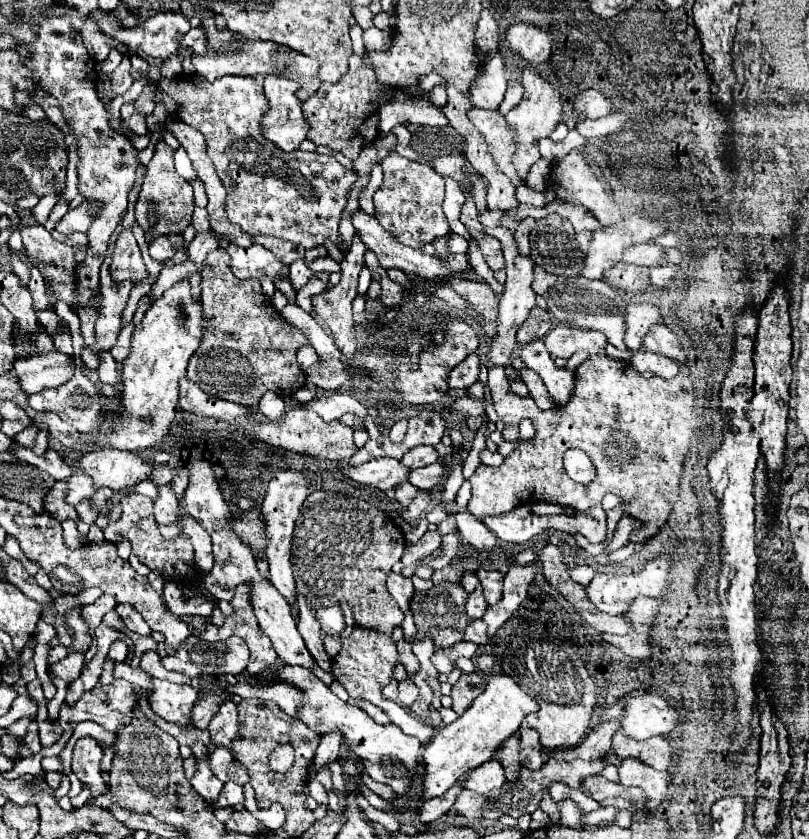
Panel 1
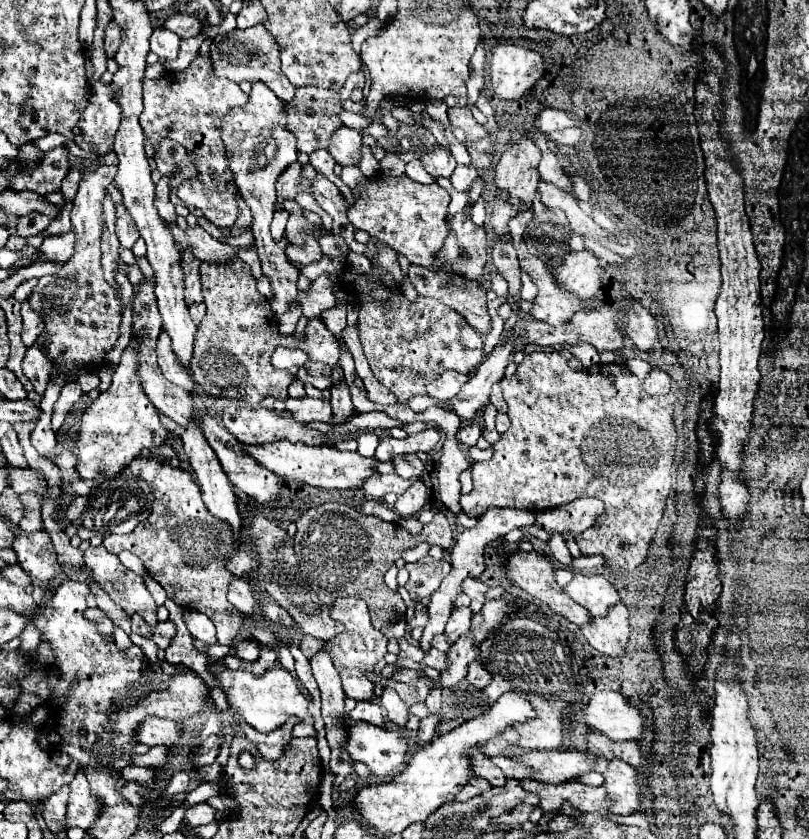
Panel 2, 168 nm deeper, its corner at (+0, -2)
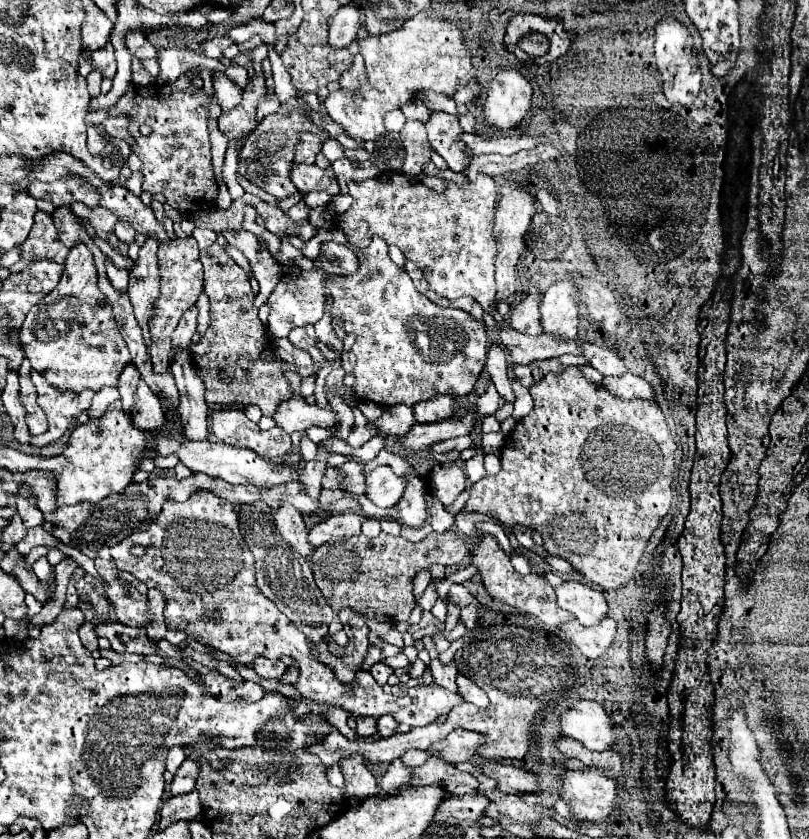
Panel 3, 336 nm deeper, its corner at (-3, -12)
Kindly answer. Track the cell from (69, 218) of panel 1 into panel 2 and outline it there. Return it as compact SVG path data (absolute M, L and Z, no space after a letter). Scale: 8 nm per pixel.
M64 233L60 237L46 237L42 241L42 245L38 247L38 253L34 255L24 255L18 257L10 267L8 267L8 275L14 275L20 267L28 267L34 265L38 261L46 261L46 263L66 263L70 259L74 251L74 233Z

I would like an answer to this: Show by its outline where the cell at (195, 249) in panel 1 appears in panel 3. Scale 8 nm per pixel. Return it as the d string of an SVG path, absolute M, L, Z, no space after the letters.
M195 305L185 311L185 315L179 319L179 325L173 333L173 347L185 347L185 343L191 343L191 337L197 329L197 315L199 311Z

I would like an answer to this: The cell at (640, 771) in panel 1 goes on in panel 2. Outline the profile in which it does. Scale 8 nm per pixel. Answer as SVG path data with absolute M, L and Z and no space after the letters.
M608 761L608 769L604 775L604 789L608 797L614 801L610 805L610 813L614 815L632 815L640 807L642 797L642 781L634 767L624 761Z

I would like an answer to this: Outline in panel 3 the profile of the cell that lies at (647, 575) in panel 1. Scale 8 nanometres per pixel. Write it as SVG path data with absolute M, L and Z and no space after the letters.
M565 581L557 587L557 603L561 609L571 611L581 625L597 625L609 611L609 603L603 591L591 589L589 585L577 581Z

